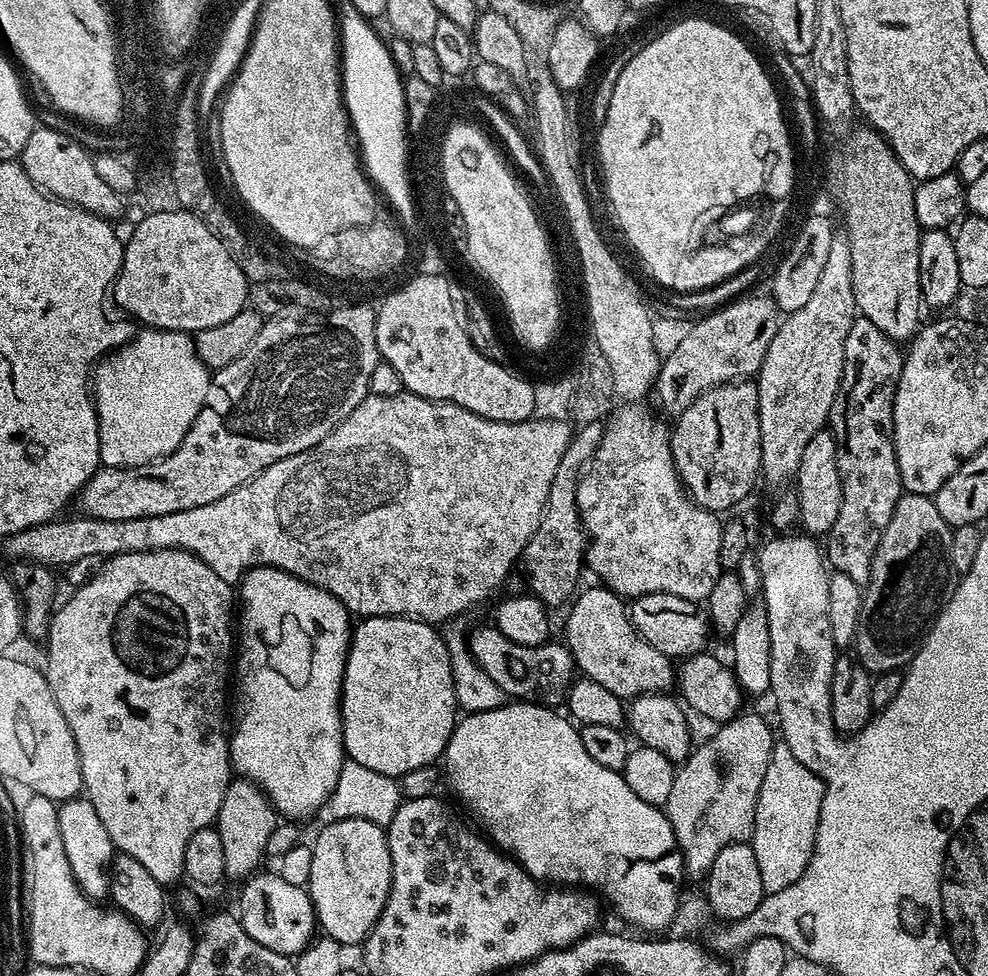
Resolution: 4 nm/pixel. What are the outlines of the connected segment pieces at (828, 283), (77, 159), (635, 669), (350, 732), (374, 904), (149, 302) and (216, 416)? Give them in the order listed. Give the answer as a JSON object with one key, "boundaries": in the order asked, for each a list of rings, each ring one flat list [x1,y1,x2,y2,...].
{"boundaries":[[[840,230,830,242,830,254,822,265,822,274,806,301,802,310,787,313,781,319,778,334,774,334,774,342,770,342,770,350,766,350,766,358,762,362,754,383,758,390,758,414,760,415,760,441,762,442,762,458,760,471,763,479,772,484,784,484,795,477,798,462,802,462,810,438,814,434,825,431,828,415,834,406,834,398,838,394,838,386,844,373,844,351,846,336,850,334,850,326,858,319,856,299,854,298,854,282,850,266,850,242,848,233]],[[37,126,32,129,30,138,26,138,26,146,20,151,18,162,26,170,30,182,34,182,49,196,112,222,123,210,124,200,102,182,95,170,93,157,93,153,83,148,72,136,47,126]],[[595,587,588,588,585,592,583,589,571,601,570,607,567,609,567,611,569,610,568,621,564,624,562,640,572,651,572,661,575,662,577,669,587,679,606,686,606,690,610,690,610,694,619,696,625,702,631,701,634,696,645,696,651,692,667,693,671,689,668,687,671,684,673,687,678,680,678,672,674,667,673,657,662,654,662,650,654,650,654,646,650,646,650,642,646,642,636,633,636,627,632,625,629,605,621,597,609,588]],[[366,616,352,629,344,685,340,695,340,717,347,759,359,762,378,774,405,776,418,766,436,764,456,728,458,705,448,642,433,625,408,616]],[[346,818,328,822,328,825,317,834,316,841,312,844,312,857,308,860,306,891,308,897,312,899,316,911,316,923,323,935,337,940,341,946,363,945,364,939,382,914,382,906,386,906,391,885,392,863,388,833,381,825,366,822,362,818]],[[183,210,148,212,137,222,136,229,124,240,122,266,116,275,116,283,110,289,110,296,124,311,121,313,141,325,189,334,219,326,221,322,234,318,234,314,241,312,250,300,247,274,238,263,233,249,212,231,205,220]],[[356,304,353,308,340,308,337,312,331,312,329,311,324,316,329,315,325,320,316,321,265,319,262,330,258,334,258,338,254,338,250,350,246,350,246,354,242,354,242,358,234,358,234,362,230,362,230,366,217,368,211,373,208,393,204,399,202,410,198,414,198,418,194,418,182,443,169,456,163,456,152,464,143,464,133,468,101,467,88,479,88,483,78,493,81,508,79,511,96,520,125,520,126,518,154,518,158,514,178,514,182,510,194,510,194,506,206,506,210,502,218,502,218,498,226,498,226,494,238,490,238,486,253,480,259,472,266,470,266,466,274,466,274,462,278,462,282,458,290,458,302,450,310,450,310,446,322,442,322,438,326,438,326,434,333,432,370,395,368,390,370,374,374,374,374,366,378,366,381,362,376,341,376,308,373,305]]]}

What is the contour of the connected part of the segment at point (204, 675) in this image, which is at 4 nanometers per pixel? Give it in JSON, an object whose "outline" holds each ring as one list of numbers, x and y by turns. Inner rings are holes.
{"outline":[[163,548,162,550,154,550,153,552,123,552,117,556,107,557,101,563,93,577,72,592,73,596,65,602,64,605,57,607,52,614,52,623,48,625,48,634,46,637,46,645,48,644,48,665,43,665,42,671,48,677,48,685,54,694,54,702,58,702,58,710,62,710,62,718,66,718,66,726,70,726,70,734,74,734,74,746,78,746,78,758,82,766,82,780,84,782,84,792,86,798,94,806,95,812,98,813,98,819,102,821,102,826,106,826,106,834,110,834,113,849,117,853,129,856,137,860,147,872,158,878,158,882,165,886,176,884,182,880,184,876,184,863,186,862,186,846,190,843,190,838,194,838,194,834,198,834,198,830,209,827,215,821,218,810,222,806,222,798,226,798,226,790,228,785,234,779,234,769,232,767,232,759,228,753,228,742,230,739,229,729,224,728,224,707,230,704,230,669,234,664,234,588,222,578,218,578,218,574,214,574,214,570,210,570,210,566,206,566,206,562,202,562,194,554,190,554,181,548]]}

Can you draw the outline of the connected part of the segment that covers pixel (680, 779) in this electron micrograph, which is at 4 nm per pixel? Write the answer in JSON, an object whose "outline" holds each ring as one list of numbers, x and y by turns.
{"outline":[[741,711,733,720,721,723,717,728,720,729,705,744,697,743,688,759,677,767,670,798,662,805,676,835,676,847,684,855,684,870,689,877,707,877,710,866,714,866,714,858,718,858,726,846,751,841,758,790,762,790,762,778,766,778,766,766,774,743,773,725,771,728,756,712]]}

